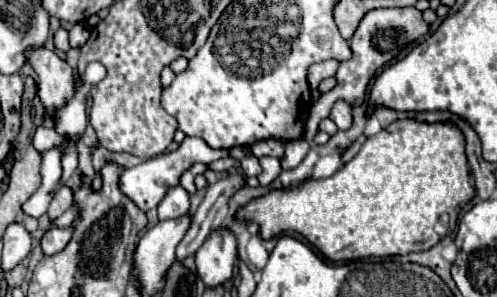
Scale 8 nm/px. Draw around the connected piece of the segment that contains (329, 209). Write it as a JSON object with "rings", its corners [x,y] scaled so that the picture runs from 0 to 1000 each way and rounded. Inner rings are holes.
{"rings":[[[799,404],[771,431],[763,451],[742,458],[718,525],[702,539],[670,593],[646,606],[618,606],[590,633],[545,640],[533,660],[509,667],[501,687],[473,714],[477,741],[517,747],[529,808],[565,795],[569,781],[602,781],[650,862],[670,882],[722,875],[742,862],[803,862],[839,842],[871,835],[895,788],[903,788],[928,700],[956,660],[936,525],[936,465],[911,418],[855,418],[839,404]],[[895,741],[899,774],[879,781],[875,754]]]}

